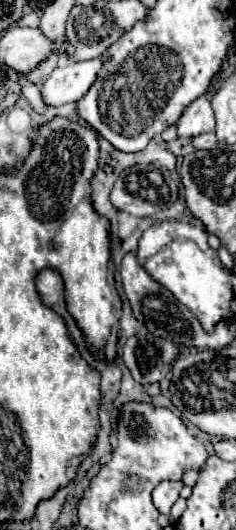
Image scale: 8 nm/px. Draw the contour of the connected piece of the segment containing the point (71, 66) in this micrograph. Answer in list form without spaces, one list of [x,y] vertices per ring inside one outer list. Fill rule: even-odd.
[[[106,56],[84,62],[64,60],[40,88],[44,104],[62,106],[68,102],[78,102],[94,82],[94,76],[98,74],[102,60],[106,60]]]

